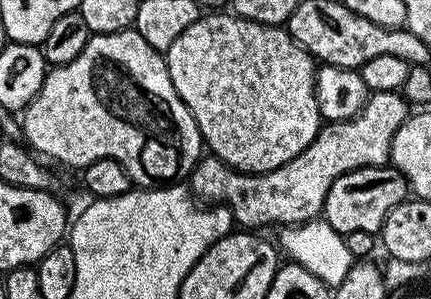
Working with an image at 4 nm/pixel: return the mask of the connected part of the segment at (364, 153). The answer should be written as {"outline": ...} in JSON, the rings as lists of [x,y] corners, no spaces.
{"outline":[[[379,91],[369,93],[365,105],[353,118],[346,121],[331,121],[322,124],[320,131],[295,159],[283,163],[283,167],[275,167],[275,171],[266,173],[238,173],[236,169],[225,164],[212,155],[202,156],[197,166],[187,178],[188,188],[194,198],[201,203],[224,203],[233,212],[234,222],[249,231],[261,231],[264,225],[288,227],[301,225],[304,221],[311,221],[322,216],[327,191],[331,191],[331,183],[343,175],[356,169],[372,169],[381,167],[389,161],[391,143],[395,139],[395,131],[403,127],[403,123],[411,116],[409,101],[398,91]]]}

